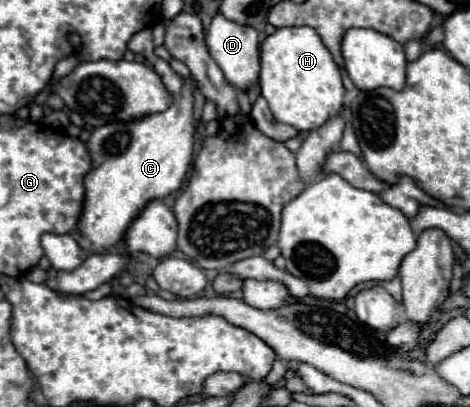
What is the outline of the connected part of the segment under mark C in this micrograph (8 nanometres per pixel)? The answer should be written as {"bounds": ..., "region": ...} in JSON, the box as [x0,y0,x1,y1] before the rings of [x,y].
{"bounds":[79,28,197,252],"region":[[[151,28],[137,32],[128,43],[128,49],[143,56],[155,68],[173,102],[165,112],[147,114],[143,118],[129,122],[99,126],[87,140],[87,148],[93,158],[93,168],[85,176],[87,194],[85,194],[85,210],[79,222],[81,234],[79,244],[83,246],[83,250],[91,252],[113,252],[113,250],[123,252],[119,244],[123,242],[123,234],[131,224],[131,220],[141,212],[141,208],[147,202],[155,198],[165,198],[183,184],[193,156],[195,144],[193,94],[197,90],[197,82],[193,78],[187,80],[181,78],[171,70],[171,66],[165,60],[153,54]]]}

